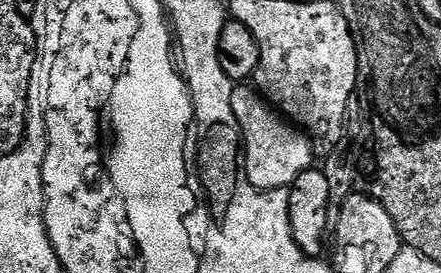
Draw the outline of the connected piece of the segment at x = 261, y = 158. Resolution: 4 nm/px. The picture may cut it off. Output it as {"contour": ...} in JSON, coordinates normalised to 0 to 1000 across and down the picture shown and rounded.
{"contour":[[[533,308],[526,407],[535,421],[540,473],[549,484],[553,630],[578,681],[646,692],[714,601],[717,564],[703,505],[637,410],[615,396],[603,359],[565,308]]]}

